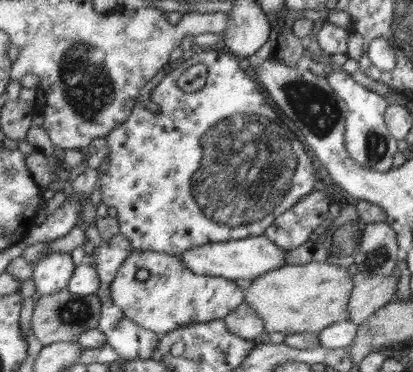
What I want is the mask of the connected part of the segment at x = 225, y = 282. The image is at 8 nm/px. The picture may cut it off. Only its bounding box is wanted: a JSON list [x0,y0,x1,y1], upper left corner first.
[110,249,245,333]

